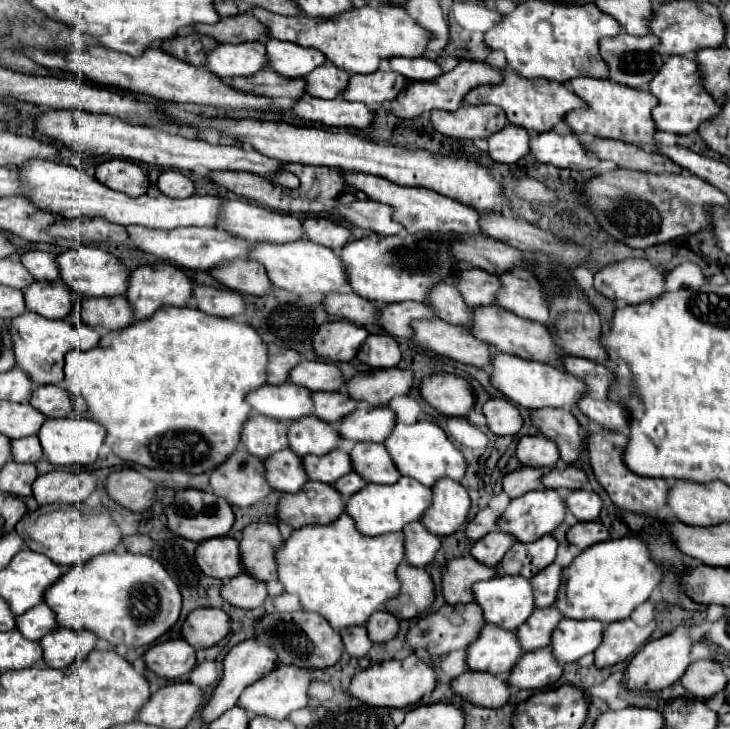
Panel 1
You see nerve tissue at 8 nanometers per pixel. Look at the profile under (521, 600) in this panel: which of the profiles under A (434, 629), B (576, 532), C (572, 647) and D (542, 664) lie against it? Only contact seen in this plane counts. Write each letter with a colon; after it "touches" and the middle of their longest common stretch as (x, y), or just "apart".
A: touches (481, 610)
B: apart
C: apart
D: apart

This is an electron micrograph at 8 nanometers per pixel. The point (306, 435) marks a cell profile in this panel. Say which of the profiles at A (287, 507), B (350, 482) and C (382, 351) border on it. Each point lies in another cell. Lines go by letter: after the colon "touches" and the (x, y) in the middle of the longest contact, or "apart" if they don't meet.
A: apart
B: apart
C: apart

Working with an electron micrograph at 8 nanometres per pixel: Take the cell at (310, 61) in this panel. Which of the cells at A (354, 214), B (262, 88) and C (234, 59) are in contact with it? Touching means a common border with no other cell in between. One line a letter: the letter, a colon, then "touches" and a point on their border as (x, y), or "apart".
A: apart
B: touches (281, 74)
C: touches (265, 53)

